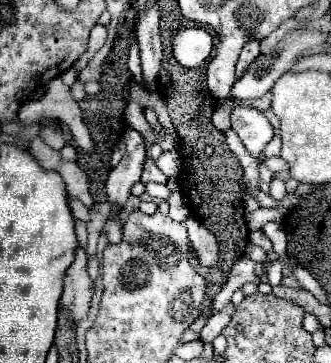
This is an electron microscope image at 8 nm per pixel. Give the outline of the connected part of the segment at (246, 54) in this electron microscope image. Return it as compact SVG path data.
M257 40L247 42L247 44L243 46L243 50L241 50L239 60L237 60L237 76L241 76L241 74L247 70L247 66L249 66L257 56L259 56L259 42L257 42Z

